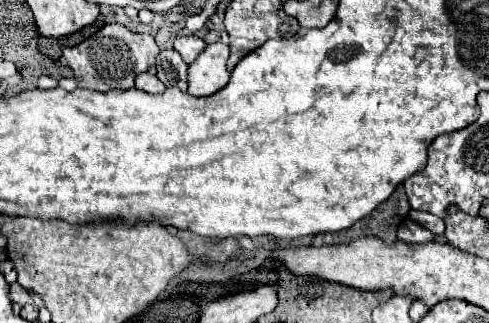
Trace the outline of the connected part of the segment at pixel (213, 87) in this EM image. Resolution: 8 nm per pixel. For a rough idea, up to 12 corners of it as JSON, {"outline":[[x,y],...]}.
{"outline":[[229,47],[207,49],[189,65],[193,97],[207,97],[229,83]]}

